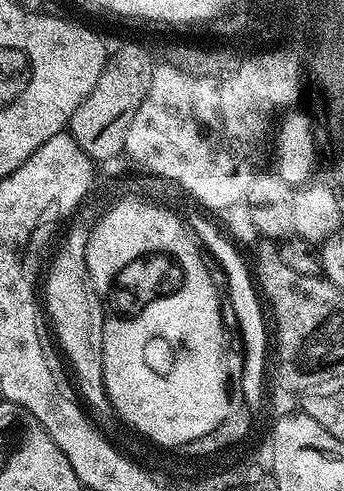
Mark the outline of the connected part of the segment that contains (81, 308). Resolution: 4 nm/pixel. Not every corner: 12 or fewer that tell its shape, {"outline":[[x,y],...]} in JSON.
{"outline":[[80,211],[56,265],[48,265],[52,329],[74,359],[74,385],[91,422],[117,440],[100,385],[100,301],[90,295]]}

